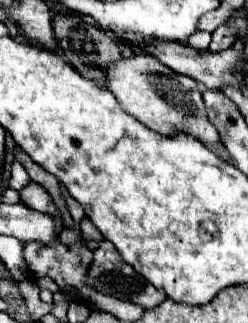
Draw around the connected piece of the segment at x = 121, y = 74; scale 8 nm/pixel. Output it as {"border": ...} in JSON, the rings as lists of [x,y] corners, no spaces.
{"border":[[[137,52],[129,58],[121,56],[117,62],[113,62],[113,66],[107,68],[105,88],[117,98],[117,102],[127,114],[133,114],[139,122],[153,128],[155,132],[161,134],[169,134],[171,130],[189,132],[195,138],[201,138],[201,142],[209,144],[221,158],[231,160],[231,156],[219,142],[217,130],[205,116],[205,104],[197,88],[197,82],[193,78],[187,78],[185,74],[169,70],[165,64],[157,62],[157,58],[151,58],[151,54]]]}

